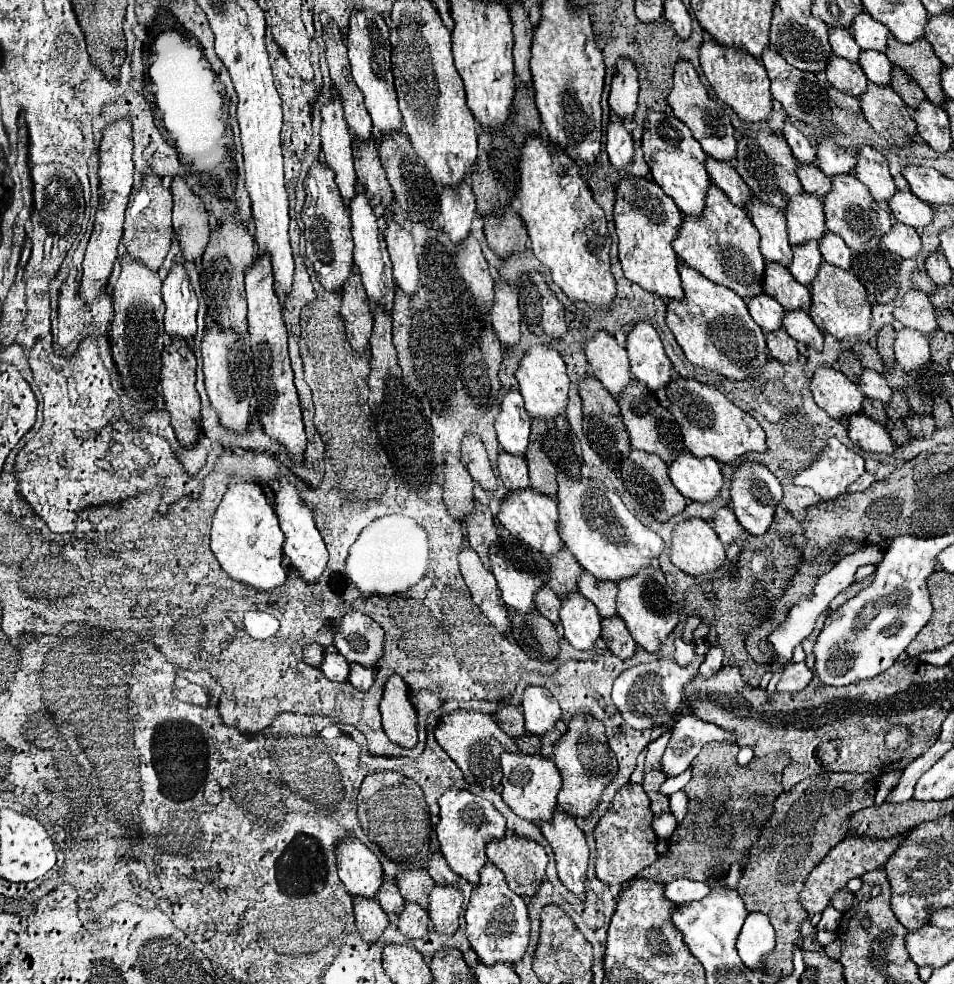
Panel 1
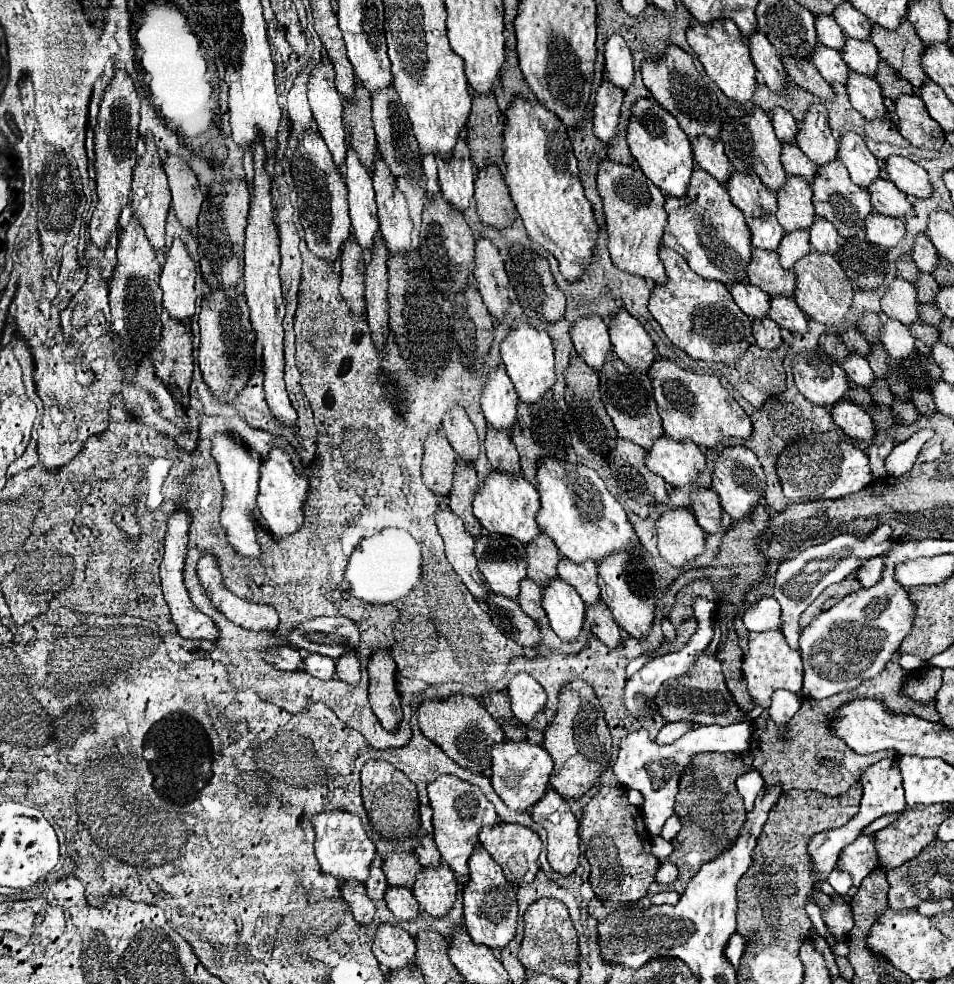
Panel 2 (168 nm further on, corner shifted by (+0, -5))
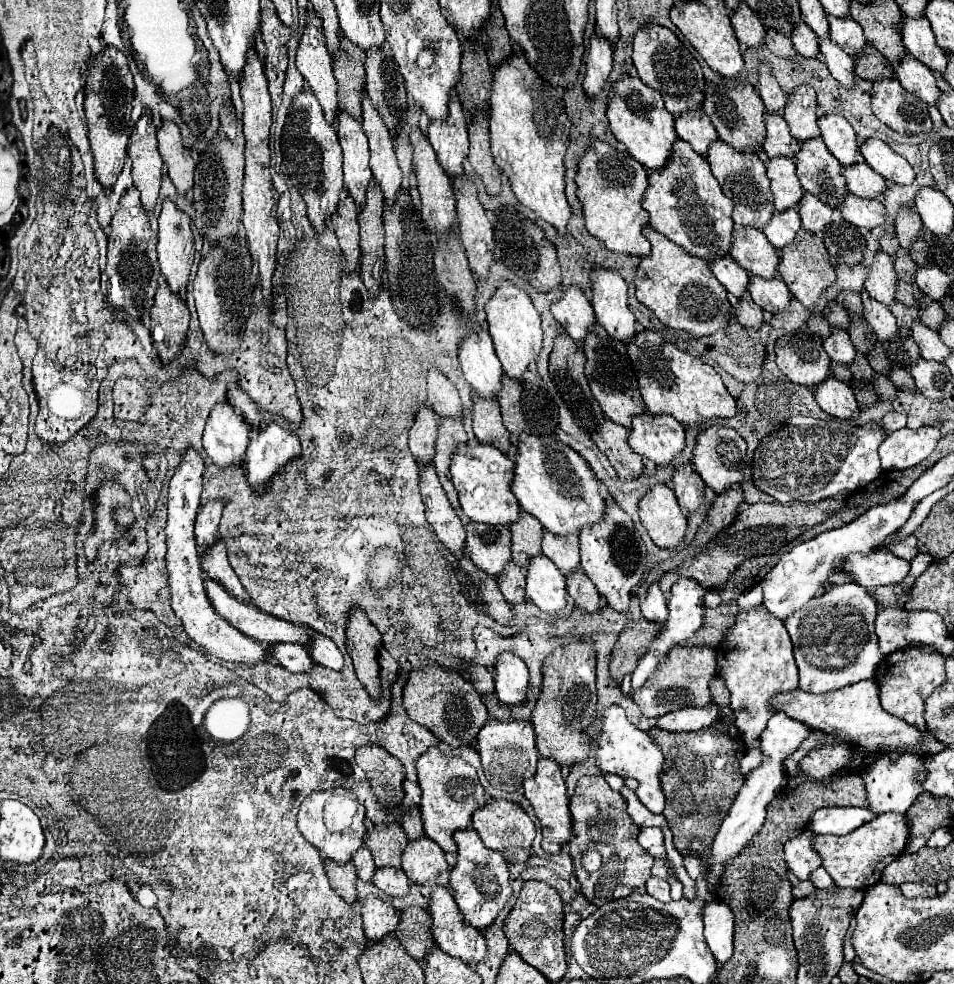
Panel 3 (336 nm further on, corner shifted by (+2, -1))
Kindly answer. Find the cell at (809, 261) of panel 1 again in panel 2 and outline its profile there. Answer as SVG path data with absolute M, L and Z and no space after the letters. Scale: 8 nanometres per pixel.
M793 230L793 232L787 232L777 248L777 254L779 254L779 262L783 268L791 270L793 264L803 258L805 254L809 252L809 232L807 230Z

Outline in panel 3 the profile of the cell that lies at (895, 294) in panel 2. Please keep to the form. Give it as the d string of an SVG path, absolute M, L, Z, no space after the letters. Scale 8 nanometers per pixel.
M879 252L875 256L875 264L869 272L869 278L865 280L865 290L881 304L895 304L895 290L897 290L897 274L893 268L893 258L885 252Z

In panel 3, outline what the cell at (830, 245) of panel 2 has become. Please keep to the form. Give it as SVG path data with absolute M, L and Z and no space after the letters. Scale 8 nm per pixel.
M809 192L803 196L797 210L799 210L799 216L801 216L803 228L813 232L813 234L823 232L829 226L831 214L833 214L833 210L827 204L823 204L817 196L813 196Z

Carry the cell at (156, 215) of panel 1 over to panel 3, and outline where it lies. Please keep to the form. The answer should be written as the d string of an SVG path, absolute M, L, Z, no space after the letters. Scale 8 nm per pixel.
M151 124L147 130L147 138L133 138L129 146L129 158L133 162L133 182L135 188L141 192L141 204L147 214L153 214L153 208L159 198L161 188L161 176L163 176L163 160L157 150L157 138L155 138L155 126Z

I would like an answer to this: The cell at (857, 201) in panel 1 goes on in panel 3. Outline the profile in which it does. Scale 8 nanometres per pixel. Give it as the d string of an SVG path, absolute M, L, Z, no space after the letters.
M813 138L803 142L795 164L803 190L839 210L839 202L847 198L847 180L843 178L841 162L823 146L823 140Z

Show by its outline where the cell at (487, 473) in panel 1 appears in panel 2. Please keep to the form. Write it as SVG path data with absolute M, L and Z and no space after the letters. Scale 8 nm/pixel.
M453 404L451 410L443 416L443 430L453 450L465 460L475 460L479 454L479 438L473 422L469 420L463 406Z

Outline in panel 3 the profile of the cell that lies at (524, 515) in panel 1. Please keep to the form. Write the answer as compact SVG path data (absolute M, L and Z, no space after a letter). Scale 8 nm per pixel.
M467 444L459 446L457 452L451 458L451 476L455 490L459 494L461 510L473 520L483 524L501 524L511 526L521 518L521 506L511 490L511 482L515 478L515 462L499 452L495 446L477 444L475 448L469 448Z

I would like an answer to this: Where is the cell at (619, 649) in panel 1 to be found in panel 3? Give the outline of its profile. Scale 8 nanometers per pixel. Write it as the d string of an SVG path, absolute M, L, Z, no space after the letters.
M577 570L567 576L567 594L587 614L597 614L603 606L599 592L595 590L593 582L587 578L587 574L583 570Z

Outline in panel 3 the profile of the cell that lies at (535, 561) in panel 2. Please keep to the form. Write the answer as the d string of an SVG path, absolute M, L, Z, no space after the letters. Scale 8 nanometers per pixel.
M521 512L521 518L515 522L511 530L511 552L513 562L527 570L529 560L533 556L541 556L541 538L543 538L543 526L527 512Z

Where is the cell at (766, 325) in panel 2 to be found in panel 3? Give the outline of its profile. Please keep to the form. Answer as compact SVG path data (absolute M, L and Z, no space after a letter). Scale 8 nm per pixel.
M745 296L737 308L735 308L735 314L737 314L737 320L745 326L745 328L753 328L753 330L759 330L761 324L765 322L763 320L763 310L759 306L755 306L755 302Z

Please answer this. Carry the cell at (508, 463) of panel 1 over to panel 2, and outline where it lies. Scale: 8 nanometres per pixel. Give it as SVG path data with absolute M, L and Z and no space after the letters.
M487 426L485 436L485 450L491 468L499 468L501 472L519 474L519 454L517 448L511 442L511 434L507 430L495 430L493 426Z

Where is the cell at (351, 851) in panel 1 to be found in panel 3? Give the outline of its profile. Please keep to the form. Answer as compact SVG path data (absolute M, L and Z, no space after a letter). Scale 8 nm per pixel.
M345 788L313 792L299 808L299 830L305 840L319 850L321 858L329 858L337 864L347 864L353 858L355 850L363 846L363 838L367 832L365 808L357 800L357 796Z

